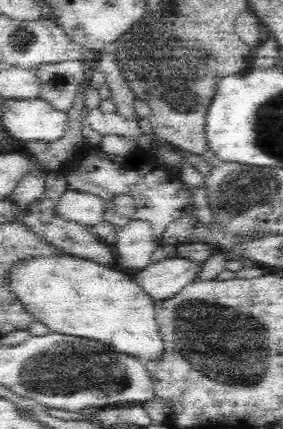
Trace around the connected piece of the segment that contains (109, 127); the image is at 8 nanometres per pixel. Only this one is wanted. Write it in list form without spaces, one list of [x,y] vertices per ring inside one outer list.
[[[100,108],[93,109],[86,118],[90,127],[100,135],[120,135],[129,141],[135,141],[142,135],[136,119],[121,118],[114,113],[104,113]]]

